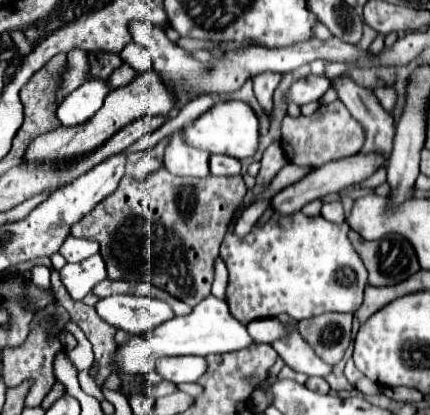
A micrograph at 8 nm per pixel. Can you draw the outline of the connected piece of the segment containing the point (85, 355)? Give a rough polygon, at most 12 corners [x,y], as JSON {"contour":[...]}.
{"contour":[[73,321],[65,329],[77,339],[67,351],[77,373],[93,367],[93,349],[85,333]]}

